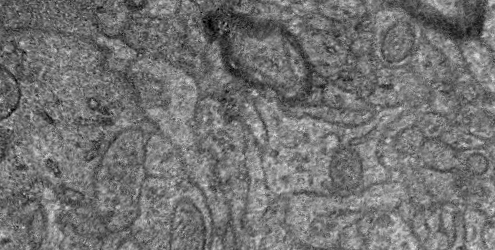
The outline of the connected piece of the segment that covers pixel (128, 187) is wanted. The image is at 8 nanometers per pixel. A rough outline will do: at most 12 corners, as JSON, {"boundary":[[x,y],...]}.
{"boundary":[[119,133],[95,174],[92,207],[109,233],[139,212],[146,135]]}

